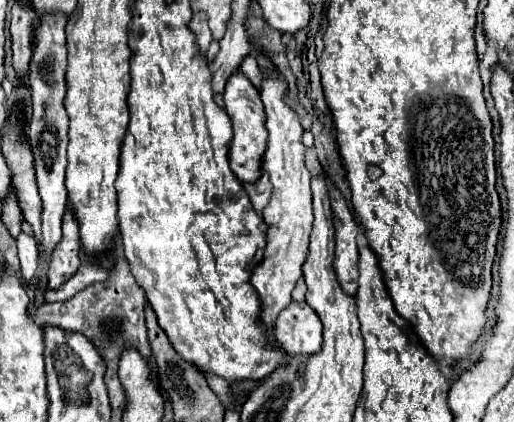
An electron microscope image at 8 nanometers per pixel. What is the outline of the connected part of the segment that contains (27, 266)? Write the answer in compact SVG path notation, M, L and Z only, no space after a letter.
M20 233L16 243L18 243L20 275L22 275L22 279L30 281L34 277L34 273L36 273L36 267L38 267L38 245L36 245L36 239L26 235L26 233Z

